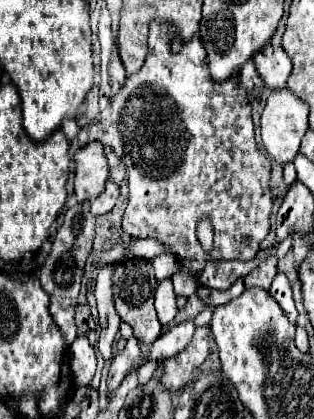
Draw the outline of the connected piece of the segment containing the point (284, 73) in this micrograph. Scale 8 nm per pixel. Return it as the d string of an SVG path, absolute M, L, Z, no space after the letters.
M268 43L264 51L260 51L254 57L254 65L266 87L270 87L272 91L286 87L288 75L292 71L292 63L290 57L282 51L282 47L272 47Z

